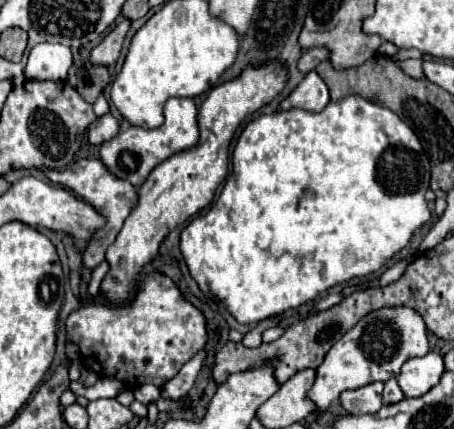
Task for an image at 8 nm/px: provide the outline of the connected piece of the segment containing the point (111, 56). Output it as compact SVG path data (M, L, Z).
M130 20L118 22L114 26L114 30L90 52L90 62L96 64L96 66L112 66L112 64L116 64L128 28L130 28Z

